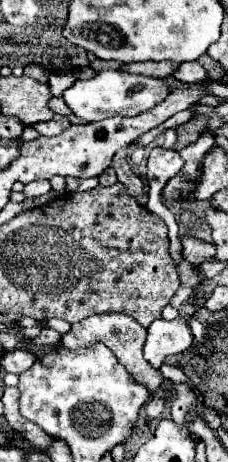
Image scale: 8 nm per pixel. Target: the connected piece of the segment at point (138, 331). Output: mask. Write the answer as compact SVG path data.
M95 314L95 316L81 320L81 322L75 322L71 326L71 330L61 336L61 346L71 348L71 350L79 350L79 348L93 346L95 342L103 342L107 348L113 350L117 360L121 364L125 364L127 372L137 380L137 384L143 384L151 394L151 390L157 390L165 378L161 376L159 370L151 368L151 364L147 364L147 360L143 358L145 336L147 336L147 330L127 314Z

